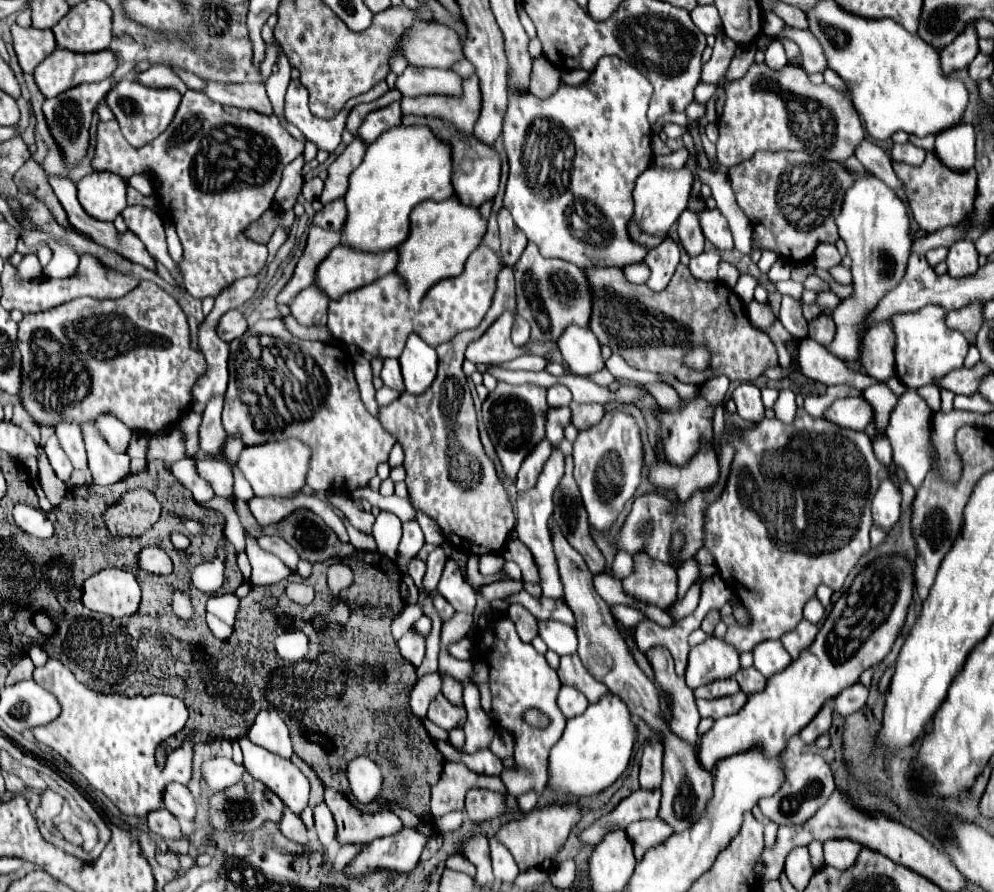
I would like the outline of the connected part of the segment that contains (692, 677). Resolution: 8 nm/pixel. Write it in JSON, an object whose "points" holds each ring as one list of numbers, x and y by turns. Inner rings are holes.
{"points":[[707,637,689,653,685,681,691,689,715,679,729,679,739,671,737,649,719,637]]}

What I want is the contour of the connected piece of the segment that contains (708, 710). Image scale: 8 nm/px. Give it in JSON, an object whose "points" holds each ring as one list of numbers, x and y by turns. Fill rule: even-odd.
{"points":[[743,691,719,699,697,699,697,709,701,717,711,717,711,719,721,719,725,715,737,713,747,701,747,695]]}

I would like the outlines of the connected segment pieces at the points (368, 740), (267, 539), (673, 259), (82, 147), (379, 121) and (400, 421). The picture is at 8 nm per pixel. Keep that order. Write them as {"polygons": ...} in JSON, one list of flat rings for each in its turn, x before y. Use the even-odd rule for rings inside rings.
{"polygons":[[[153,459,147,461,145,471,129,473,115,485,91,485,87,489,73,487,67,491,63,503,49,511,49,519,55,527,69,527,69,531,77,531,77,547,81,547,81,555,77,555,77,563,69,563,69,587,77,587,77,595,73,595,73,603,65,607,65,619,57,619,61,627,53,639,49,639,47,655,61,659,75,673,77,681,99,693,117,693,127,697,153,693,177,695,189,709,187,727,199,729,199,739,193,741,209,741,217,737,229,741,239,739,249,731,257,711,277,709,291,731,295,753,315,769,325,787,341,791,365,813,385,809,385,803,389,801,399,801,423,823,431,823,431,787,439,781,445,759,437,751,423,721,409,709,409,695,417,683,417,673,415,667,403,659,397,641,391,637,395,609,399,613,405,607,405,599,399,593,401,571,397,563,377,551,355,551,347,559,355,573,353,585,345,591,345,603,351,611,347,643,337,641,335,647,321,643,317,645,317,653,309,653,303,661,285,661,275,651,275,637,279,635,279,629,267,629,263,623,255,623,255,629,233,631,227,641,221,641,205,623,205,603,209,595,193,587,191,571,195,565,211,561,217,547,225,547,225,593,233,593,243,581,235,561,235,549,223,537,223,527,215,523,203,539,191,535,191,547,187,551,177,551,173,545,165,545,163,549,173,561,173,573,151,575,137,567,139,551,143,549,141,543,137,543,137,539,111,535,103,523,103,511,127,489,141,487,143,483,147,489,165,491,173,489,171,483,175,483,175,477,163,461],[105,567,139,573,143,599,139,611,133,615,133,621,143,625,125,625,123,621,111,617,73,621,73,617,81,617,85,609,81,605,83,581],[175,589,183,589,191,595,195,605,193,625,183,625,183,621,173,615,169,603],[195,643,203,643,205,649,197,649],[309,735,323,735,329,741,329,747,311,741],[359,755,365,755,383,767,381,771,387,783,383,785,383,797,369,807,355,799,347,779,347,765]],[[263,535,263,537,259,537,257,541,259,541,259,545,261,545,265,551,277,555,291,571,297,569,299,555,297,555,297,551,295,551,283,537,279,537,279,535]],[[667,237,661,245,649,249,645,263,651,269,651,277,647,281,647,287,653,291,665,289,671,275,675,273,675,267,679,265,679,245,671,237]],[[107,77,103,81,97,81,97,83,81,83,81,85,67,89,61,95,51,97,43,103,43,111,47,117,49,129,51,129,53,137,57,139,57,143,61,145,67,163,75,163,85,155,87,145,89,145,89,127,91,127,93,111,103,101,103,97,109,93,113,83,115,83,115,77]],[[393,103,393,105,387,105,383,109,377,109,377,111,371,111,365,121,361,123,359,131,357,131,357,137,361,137,363,143,371,145,381,133,401,125,401,107,399,103]],[[511,267,501,269,493,303,481,325,461,331,451,341,437,347,439,373,433,385,421,395,401,393,393,403,381,407,379,411,381,425,405,451,405,483,411,503,433,517,439,523,445,539,457,551,467,555,499,553,515,527,513,507,491,459,485,455,479,441,473,397,461,369,467,345,479,339,505,309,515,311,515,281]]]}

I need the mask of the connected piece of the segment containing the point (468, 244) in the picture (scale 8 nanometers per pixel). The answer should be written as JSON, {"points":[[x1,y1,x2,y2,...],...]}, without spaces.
{"points":[[455,197,445,199,441,203,425,201,417,205,411,213,411,229,409,239,397,247,399,261,395,273,405,281,405,289,409,293,409,301,413,307,421,303,425,293,441,279,455,277,463,271,463,265,471,251,481,243,487,231,487,221,481,219,475,207,461,205]]}

